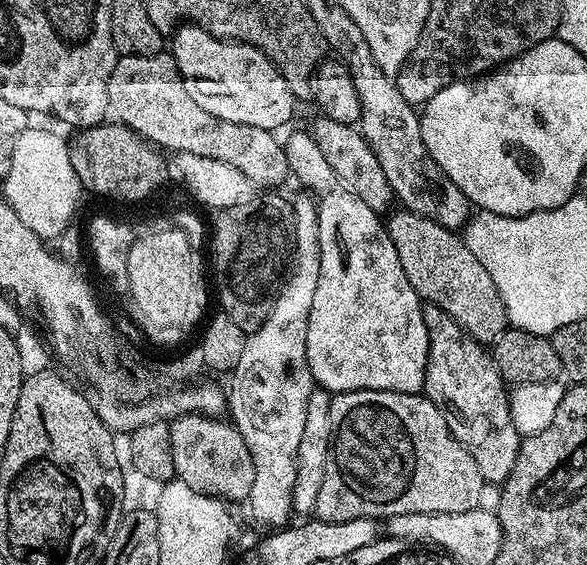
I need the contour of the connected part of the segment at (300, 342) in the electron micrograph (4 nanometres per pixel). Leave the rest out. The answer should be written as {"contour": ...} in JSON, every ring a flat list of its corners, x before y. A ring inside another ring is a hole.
{"contour":[[306,193,292,198,292,205,294,208,292,265,277,291,264,324,260,324,260,328,255,334,247,337,244,352,240,352,240,360,236,360,234,369,229,375,229,378,231,377,230,390,228,386,224,394,229,421,234,423,240,436,244,436,244,444,248,444,248,452,252,452,252,464,256,468,256,480,252,480,252,492,248,499,250,514,260,525,272,526,268,528,285,527,294,514,292,496,298,475,298,449,304,434,308,400,316,389,312,368,308,368,306,341,308,340,308,312,312,312,312,300,316,297,316,284,320,284,318,203,309,193]]}

